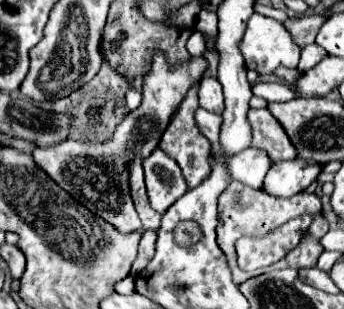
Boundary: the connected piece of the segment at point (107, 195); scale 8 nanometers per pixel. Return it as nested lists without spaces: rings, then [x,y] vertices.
[[[156,54],[152,60],[152,70],[144,78],[144,92],[142,92],[142,104],[130,112],[122,124],[118,124],[114,138],[98,144],[98,142],[74,142],[66,140],[56,146],[48,148],[34,148],[34,162],[48,172],[48,176],[62,186],[72,198],[76,198],[80,204],[84,204],[94,214],[100,214],[108,224],[116,226],[116,230],[122,230],[122,234],[140,232],[140,218],[134,210],[130,190],[128,190],[128,162],[136,158],[148,156],[160,142],[160,136],[164,128],[170,122],[170,116],[176,112],[178,104],[182,102],[186,90],[192,86],[192,82],[198,82],[202,78],[202,72],[206,70],[204,58],[194,58],[186,66],[168,68],[166,58],[162,54]]]

